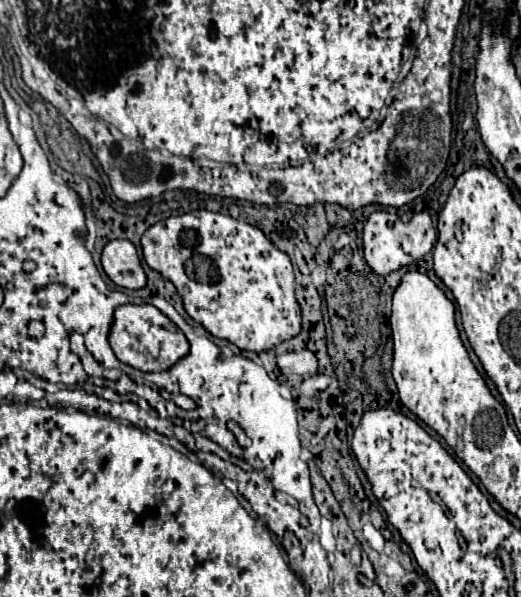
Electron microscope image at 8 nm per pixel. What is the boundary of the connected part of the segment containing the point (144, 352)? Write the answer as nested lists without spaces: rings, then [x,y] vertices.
[[[148,303],[120,305],[114,311],[108,343],[122,363],[140,371],[164,371],[172,367],[180,357],[184,357],[184,353],[188,353],[188,341],[184,333],[180,333],[180,329],[164,313]]]

